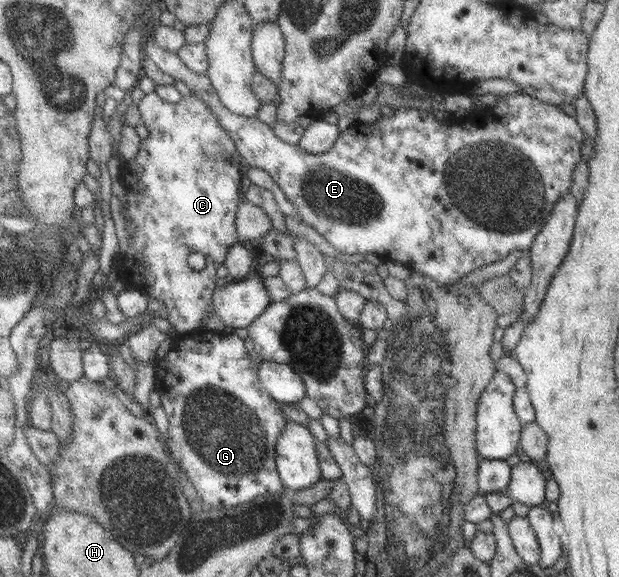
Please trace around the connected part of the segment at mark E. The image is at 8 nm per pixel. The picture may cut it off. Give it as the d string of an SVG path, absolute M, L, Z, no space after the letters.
M145 36L143 39L145 55L167 75L171 75L176 80L185 81L187 85L195 91L209 107L211 111L217 115L219 123L229 131L231 139L237 143L237 147L246 160L246 164L264 169L277 181L287 198L297 205L299 217L310 227L313 227L319 234L339 251L339 253L375 253L379 258L389 257L391 261L402 263L407 269L413 272L419 272L430 277L440 284L455 284L459 277L467 275L470 271L480 268L483 265L493 263L505 258L510 251L529 249L531 242L541 229L543 223L551 215L553 205L563 196L570 193L571 172L575 169L577 161L581 159L581 143L583 143L584 133L577 125L576 119L569 116L568 112L562 110L558 106L543 103L527 94L511 93L511 95L497 95L496 103L492 109L477 109L475 117L471 117L471 123L477 125L477 129L461 129L461 125L451 123L445 127L445 123L441 120L437 121L429 112L421 108L397 108L393 114L389 116L380 116L379 119L371 123L357 121L353 123L347 130L340 133L338 140L331 151L327 153L309 153L300 145L293 145L283 141L281 137L273 129L273 124L263 123L255 117L245 117L245 115L237 115L233 113L221 101L221 97L217 93L209 74L196 73L191 67L188 67L178 53L172 53L163 46L155 43L152 37Z

